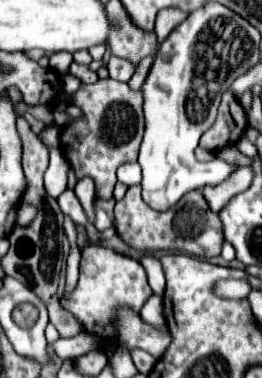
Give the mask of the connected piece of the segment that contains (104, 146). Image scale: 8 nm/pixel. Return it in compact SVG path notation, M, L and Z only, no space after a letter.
M98 80L96 84L84 84L74 96L72 104L80 106L84 116L68 124L62 132L62 154L78 174L90 176L96 182L98 198L112 198L117 183L118 166L138 160L138 148L144 134L144 98L142 92L132 92L126 84Z

